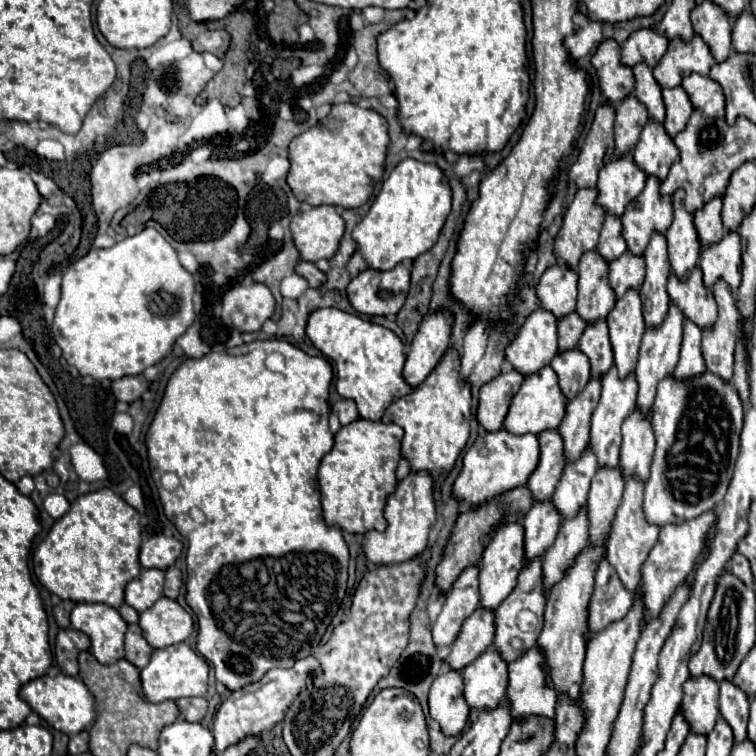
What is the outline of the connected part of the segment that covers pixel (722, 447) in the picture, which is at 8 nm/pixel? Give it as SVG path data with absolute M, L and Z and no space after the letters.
M704 372L692 380L676 380L670 376L668 380L664 380L664 384L660 384L656 404L652 406L656 452L650 468L652 474L644 488L644 516L650 524L680 524L714 510L724 500L740 450L742 420L744 408L736 390L718 376L712 376L710 372Z

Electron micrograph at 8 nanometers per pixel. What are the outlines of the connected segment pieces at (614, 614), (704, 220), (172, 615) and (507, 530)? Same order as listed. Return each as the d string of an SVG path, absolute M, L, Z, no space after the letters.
M604 558L596 570L594 592L588 604L586 640L602 632L612 622L622 620L628 614L632 602L634 602L634 596L620 584L620 578L616 576L614 568Z
M714 198L702 210L698 210L694 214L694 226L696 226L698 240L700 240L702 248L716 244L724 238L724 226L722 226L720 210L722 210L722 200Z
M162 596L140 614L140 628L152 648L166 648L184 642L194 630L194 620L176 600Z
M502 524L492 536L492 542L484 550L480 562L480 608L496 610L502 604L502 600L514 590L522 566L524 566L524 530L520 524Z

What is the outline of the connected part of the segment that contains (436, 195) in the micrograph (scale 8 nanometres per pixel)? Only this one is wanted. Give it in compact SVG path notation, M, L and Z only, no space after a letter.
M406 158L384 180L380 194L362 222L354 228L352 236L358 242L358 250L368 260L370 268L392 270L396 264L408 258L416 260L416 256L428 252L436 244L450 210L452 188L442 168Z

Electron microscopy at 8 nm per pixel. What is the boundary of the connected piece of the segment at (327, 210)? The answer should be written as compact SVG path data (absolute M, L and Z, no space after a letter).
M312 206L298 212L290 224L294 244L308 262L332 258L344 234L344 220L334 206Z

